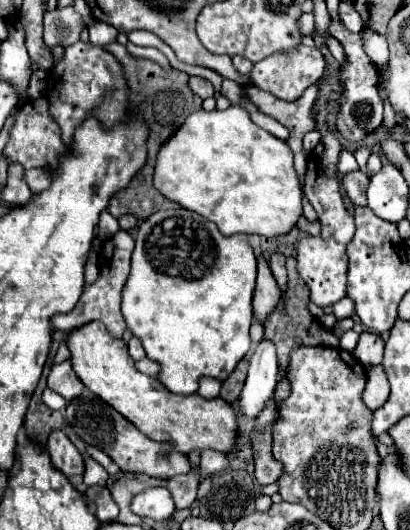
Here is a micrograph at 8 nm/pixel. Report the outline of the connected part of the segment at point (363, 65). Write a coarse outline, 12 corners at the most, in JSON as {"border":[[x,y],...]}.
{"border":[[332,21],[348,57],[336,127],[348,141],[382,123],[378,69],[362,35]]}

